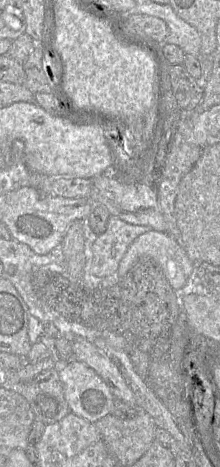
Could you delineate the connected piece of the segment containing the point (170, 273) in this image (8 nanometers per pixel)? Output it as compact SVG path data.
M150 230L138 236L131 243L127 252L122 257L117 271L113 275L97 277L92 274L89 274L86 271L82 276L82 281L84 282L85 286L98 284L98 287L109 287L115 285L124 277L124 275L131 268L135 260L138 259L140 256L149 256L160 265L166 279L168 280L170 286L174 291L181 290L181 288L185 285L188 278L195 269L195 264L190 260L186 251L177 240L175 240L166 232Z

